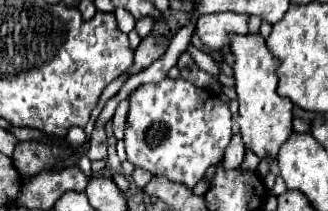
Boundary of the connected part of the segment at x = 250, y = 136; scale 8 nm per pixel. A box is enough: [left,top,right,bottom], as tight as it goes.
[229,34,293,158]

